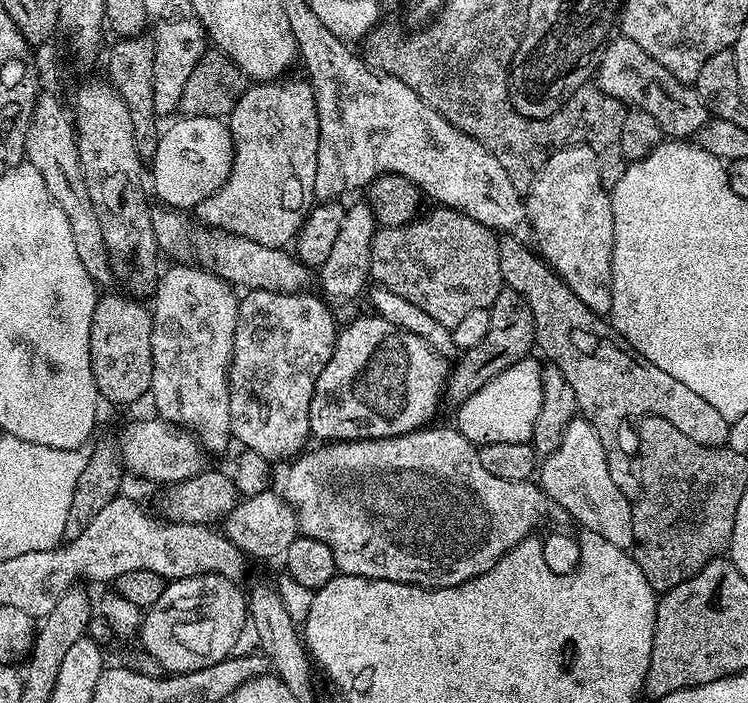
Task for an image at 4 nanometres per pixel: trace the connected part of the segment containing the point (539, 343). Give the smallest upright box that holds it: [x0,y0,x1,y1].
[498,234,730,454]

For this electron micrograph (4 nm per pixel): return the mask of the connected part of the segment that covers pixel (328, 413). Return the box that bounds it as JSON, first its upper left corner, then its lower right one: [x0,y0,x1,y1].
[310,314,450,442]

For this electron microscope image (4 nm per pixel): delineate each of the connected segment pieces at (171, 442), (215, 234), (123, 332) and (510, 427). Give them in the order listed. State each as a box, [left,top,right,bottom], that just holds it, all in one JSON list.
[[118,419,206,486],[151,206,307,293],[90,291,152,404],[454,358,544,445]]

